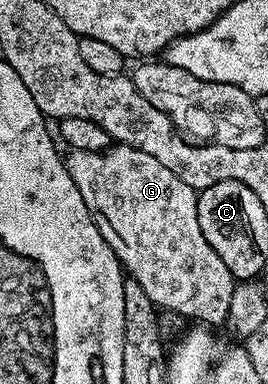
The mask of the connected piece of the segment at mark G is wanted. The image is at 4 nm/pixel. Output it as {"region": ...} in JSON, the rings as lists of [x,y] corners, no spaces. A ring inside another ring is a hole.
{"region":[[[116,143],[98,153],[69,150],[66,155],[68,172],[90,209],[94,225],[110,245],[127,278],[142,285],[146,297],[161,312],[173,311],[176,315],[185,315],[200,325],[208,323],[227,324],[230,313],[230,293],[234,293],[237,280],[232,278],[230,269],[226,269],[222,257],[206,241],[202,225],[198,225],[197,191],[182,177],[174,177],[166,165],[161,165],[150,153],[142,153],[124,143]]]}

